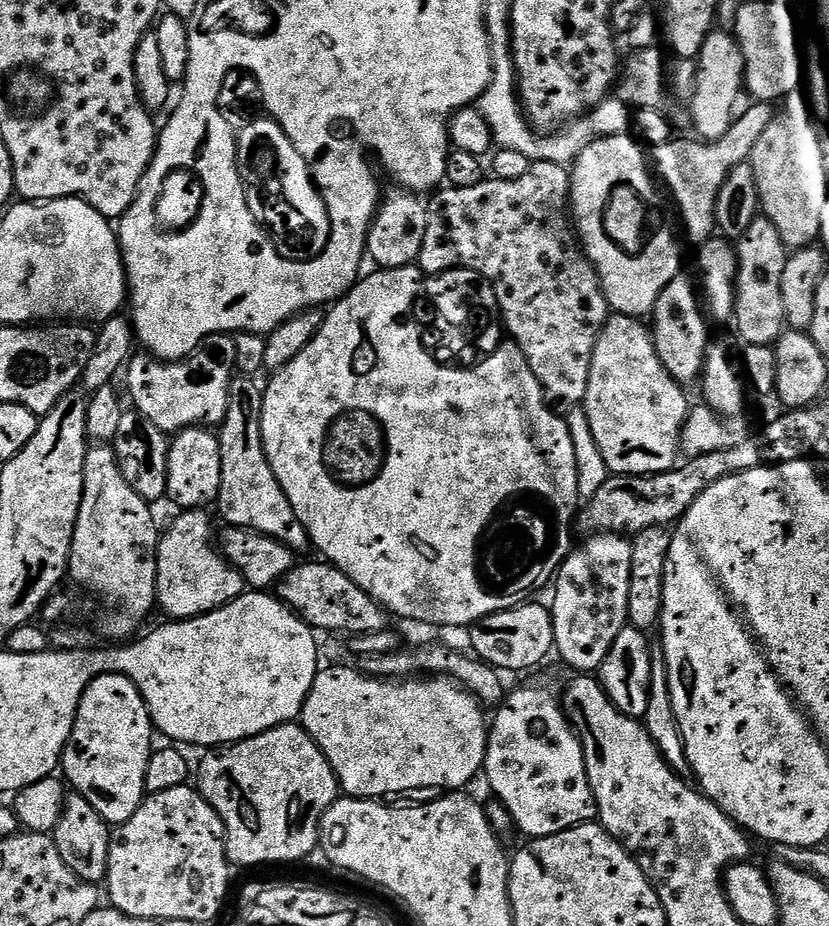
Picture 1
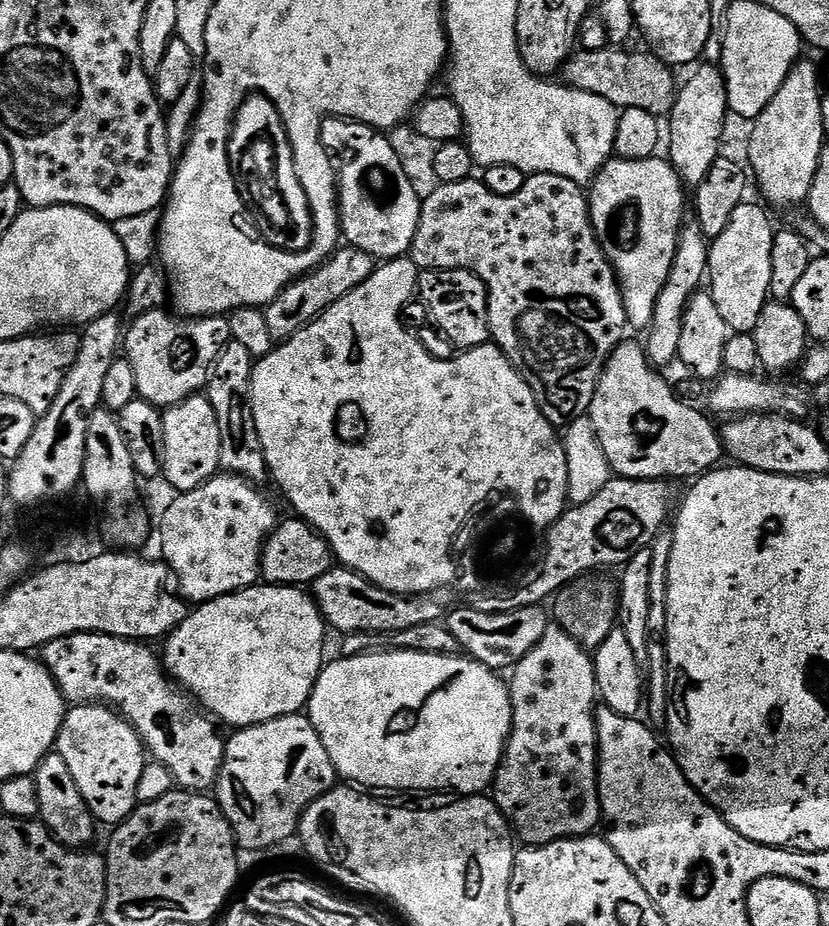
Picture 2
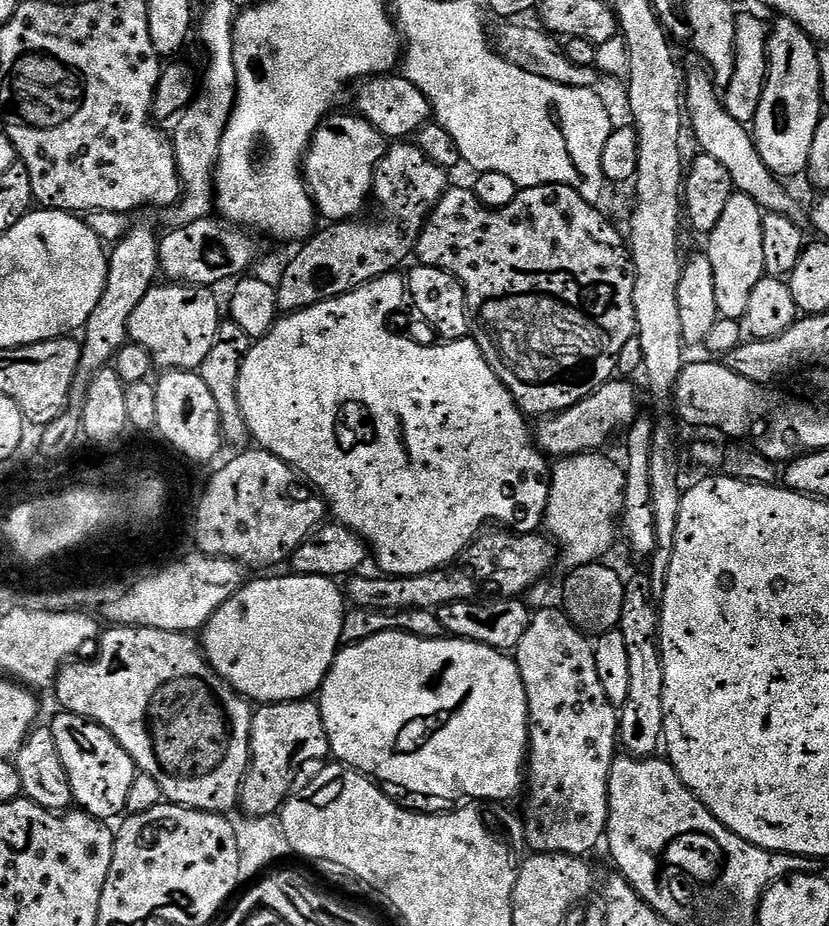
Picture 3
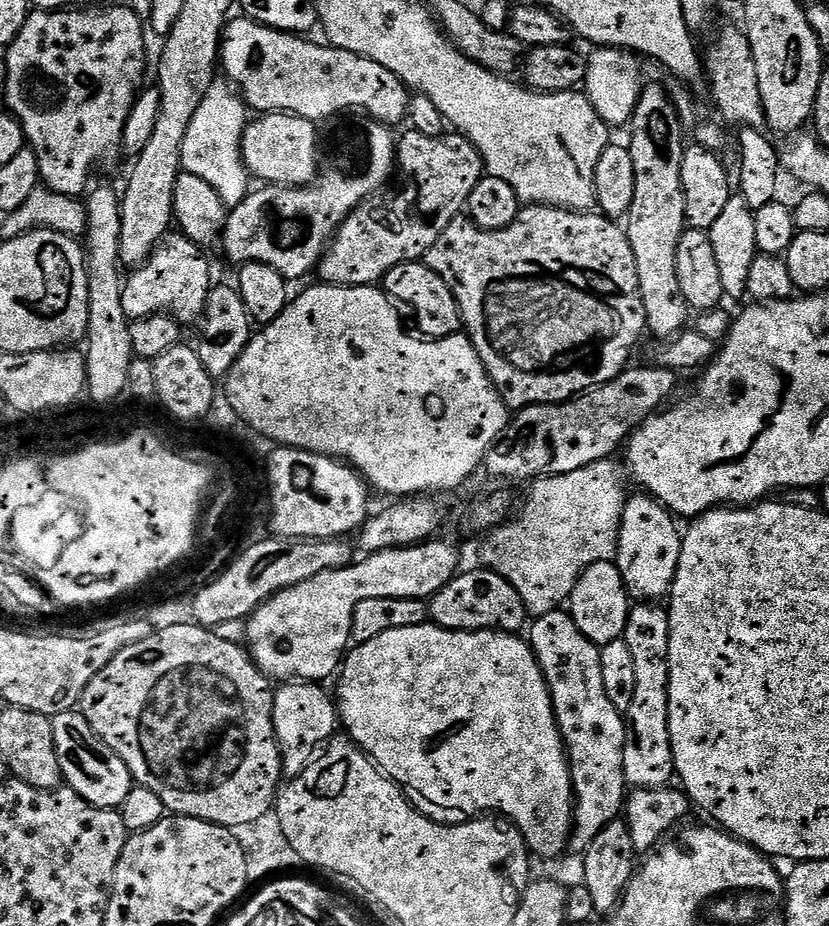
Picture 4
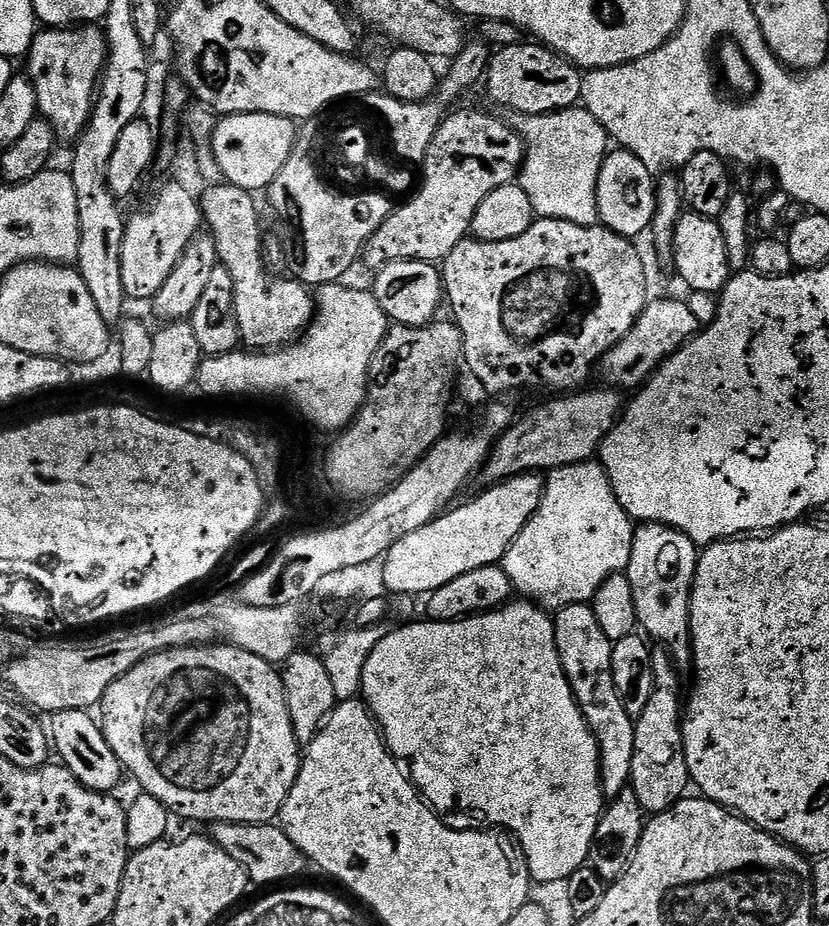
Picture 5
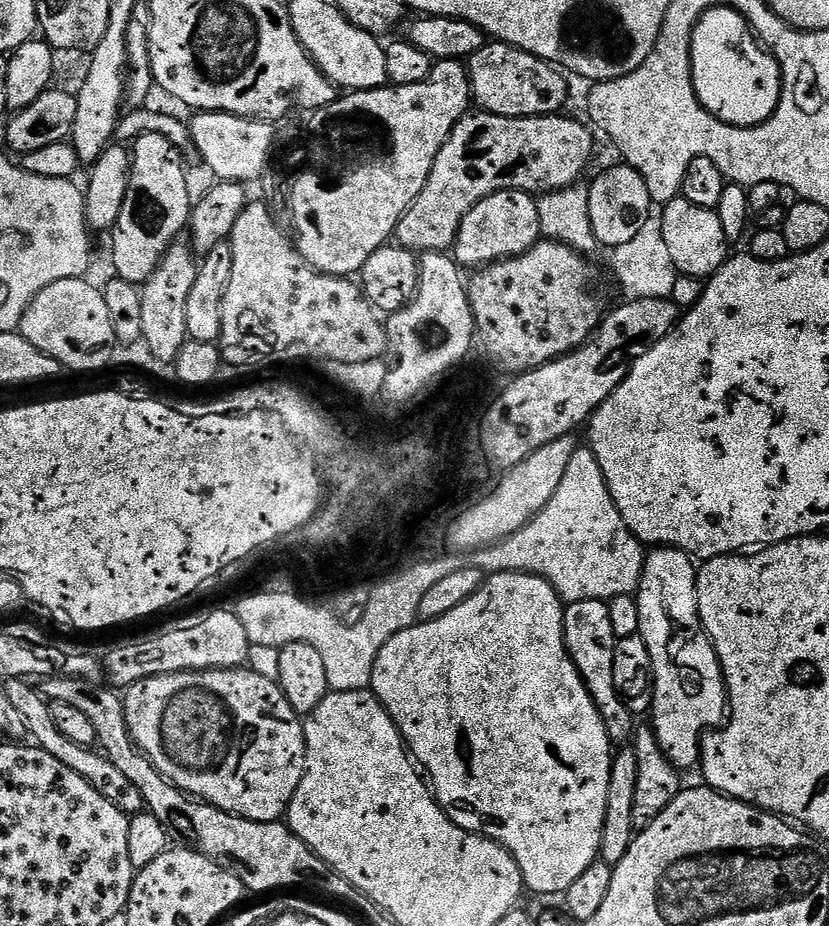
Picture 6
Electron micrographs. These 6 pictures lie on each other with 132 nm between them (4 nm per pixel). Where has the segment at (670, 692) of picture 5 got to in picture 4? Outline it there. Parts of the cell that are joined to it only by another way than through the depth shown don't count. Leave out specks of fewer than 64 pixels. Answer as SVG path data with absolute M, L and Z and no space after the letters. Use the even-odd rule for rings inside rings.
M656 602L633 603L622 638L626 646L630 646L636 675L634 702L630 702L630 710L626 714L624 782L633 789L662 788L671 785L676 776L668 725L670 618L667 607Z

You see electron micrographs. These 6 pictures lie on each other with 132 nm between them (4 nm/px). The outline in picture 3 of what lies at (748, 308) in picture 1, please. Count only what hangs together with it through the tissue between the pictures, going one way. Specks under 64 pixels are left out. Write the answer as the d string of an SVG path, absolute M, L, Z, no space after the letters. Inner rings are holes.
M733 191L718 226L707 233L706 251L710 266L714 266L714 299L718 301L718 310L723 319L743 321L746 306L750 306L750 294L766 274L762 262L764 217L765 213L756 205L754 198Z

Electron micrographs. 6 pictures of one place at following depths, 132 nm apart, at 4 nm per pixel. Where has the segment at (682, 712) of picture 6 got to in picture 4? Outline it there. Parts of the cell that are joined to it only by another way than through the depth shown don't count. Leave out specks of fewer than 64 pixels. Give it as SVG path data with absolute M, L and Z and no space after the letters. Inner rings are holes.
M647 494L639 495L625 499L614 563L633 601L656 602L661 599L659 596L667 597L671 593L682 550L682 532L676 529L677 517L660 501Z

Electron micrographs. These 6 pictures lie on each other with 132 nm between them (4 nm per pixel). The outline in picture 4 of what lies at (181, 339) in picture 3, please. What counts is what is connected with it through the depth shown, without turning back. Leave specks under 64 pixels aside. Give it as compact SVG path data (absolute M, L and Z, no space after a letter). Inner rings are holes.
M169 235L157 244L151 258L125 279L122 310L126 310L129 318L167 314L176 317L181 325L188 326L195 325L203 317L214 279L203 250L196 244L199 243L191 236Z

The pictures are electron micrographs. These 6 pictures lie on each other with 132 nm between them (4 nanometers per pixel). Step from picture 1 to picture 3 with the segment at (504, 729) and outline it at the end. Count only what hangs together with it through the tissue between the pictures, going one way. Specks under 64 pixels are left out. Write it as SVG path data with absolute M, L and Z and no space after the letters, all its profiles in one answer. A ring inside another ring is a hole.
M540 606L532 612L530 626L526 626L526 634L522 634L522 642L514 650L528 703L530 771L526 776L528 805L522 815L524 840L536 854L560 852L584 858L599 844L601 847L608 831L608 779L618 755L620 718L618 709L606 698L602 682L598 682L589 637L573 624L565 611L548 607Z

